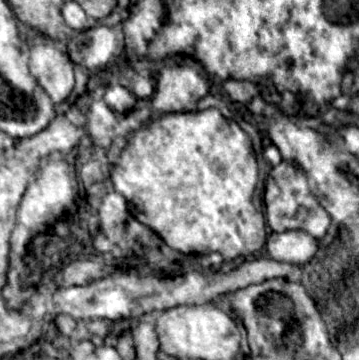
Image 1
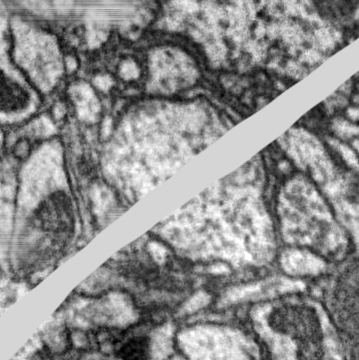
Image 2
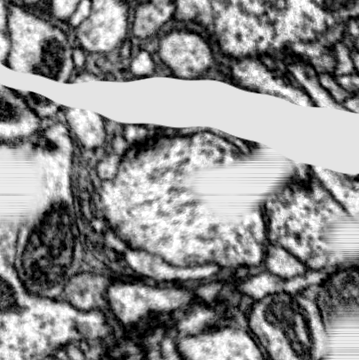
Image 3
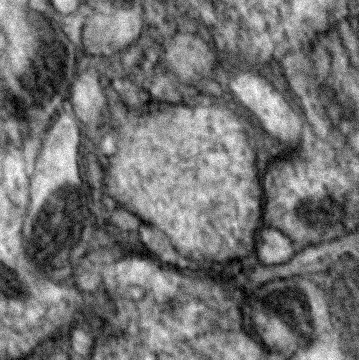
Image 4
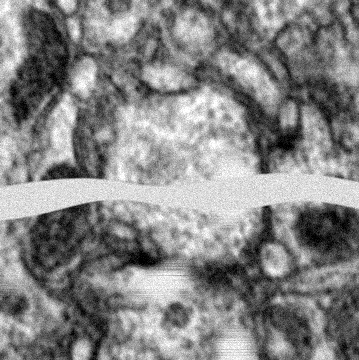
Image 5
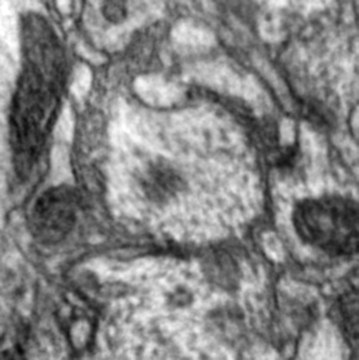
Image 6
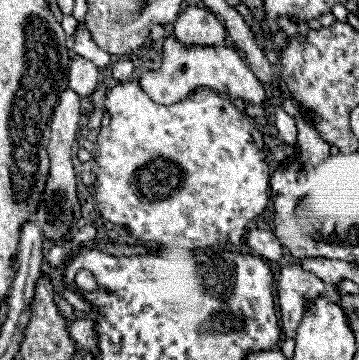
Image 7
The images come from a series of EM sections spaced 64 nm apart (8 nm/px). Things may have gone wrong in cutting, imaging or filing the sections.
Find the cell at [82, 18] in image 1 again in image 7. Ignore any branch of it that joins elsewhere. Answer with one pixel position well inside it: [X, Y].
[66, 1]

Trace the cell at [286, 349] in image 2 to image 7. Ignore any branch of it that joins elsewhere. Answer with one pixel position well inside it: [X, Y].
[298, 287]

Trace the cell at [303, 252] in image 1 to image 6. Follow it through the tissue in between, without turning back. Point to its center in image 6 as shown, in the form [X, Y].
[273, 248]

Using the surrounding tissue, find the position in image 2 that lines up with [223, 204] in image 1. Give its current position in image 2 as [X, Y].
[232, 214]

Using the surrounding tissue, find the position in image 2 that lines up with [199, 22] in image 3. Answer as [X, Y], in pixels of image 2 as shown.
[192, 30]

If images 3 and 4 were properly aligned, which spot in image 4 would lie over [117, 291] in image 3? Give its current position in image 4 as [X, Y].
[124, 268]

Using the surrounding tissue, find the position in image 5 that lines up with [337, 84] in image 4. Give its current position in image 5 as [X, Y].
[337, 75]

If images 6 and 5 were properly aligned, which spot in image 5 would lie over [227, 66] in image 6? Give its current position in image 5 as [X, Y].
[230, 48]

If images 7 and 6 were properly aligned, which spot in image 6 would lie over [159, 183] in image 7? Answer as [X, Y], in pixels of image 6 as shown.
[163, 186]

